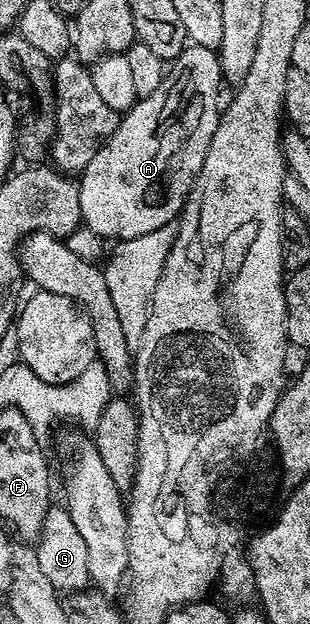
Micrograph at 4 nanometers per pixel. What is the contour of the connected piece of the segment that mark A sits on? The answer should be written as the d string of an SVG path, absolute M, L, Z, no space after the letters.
M194 45L174 59L161 86L152 96L138 99L122 115L113 136L80 173L80 212L86 229L105 240L122 241L153 232L182 213L217 130L221 113L220 88L223 88L223 74L215 50Z

